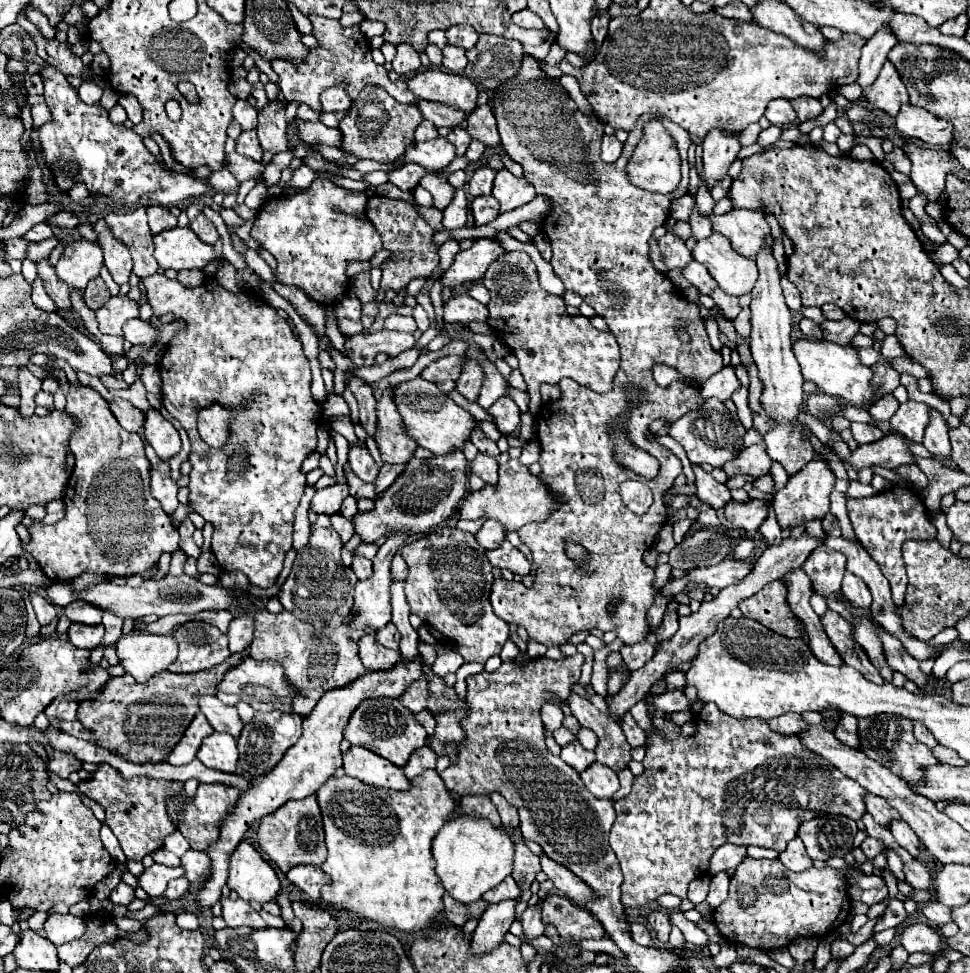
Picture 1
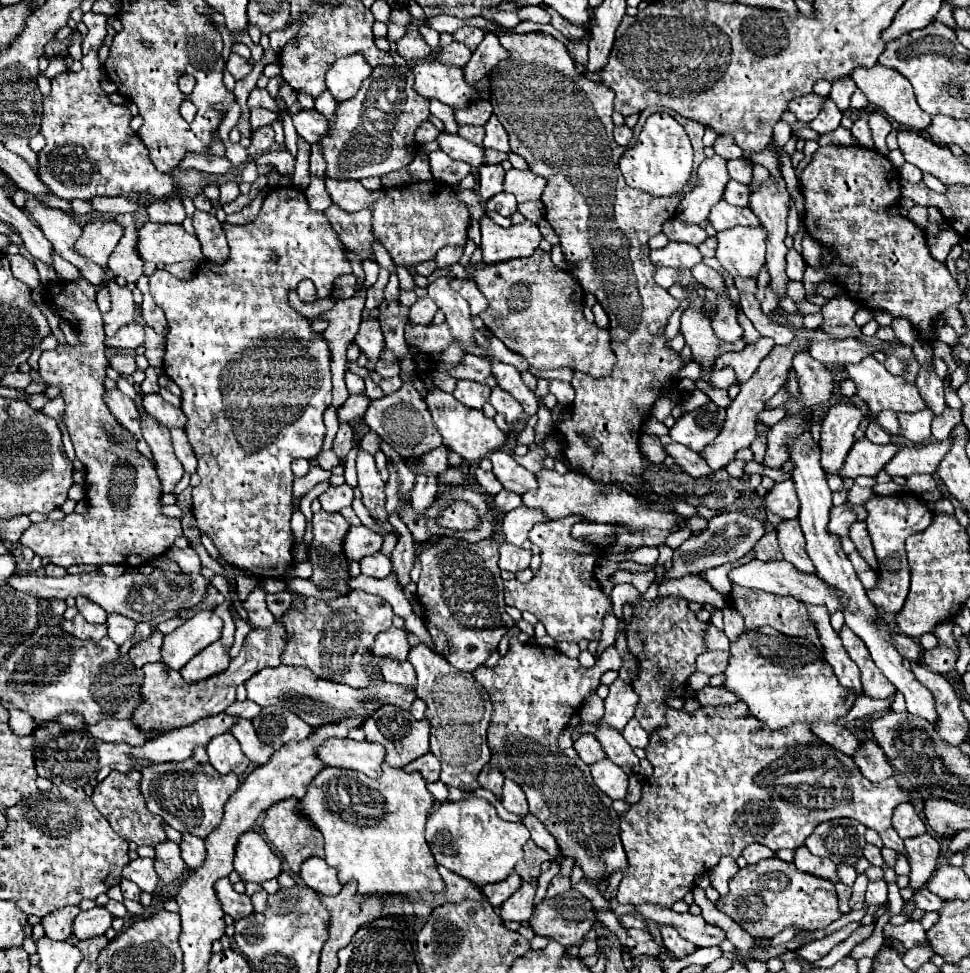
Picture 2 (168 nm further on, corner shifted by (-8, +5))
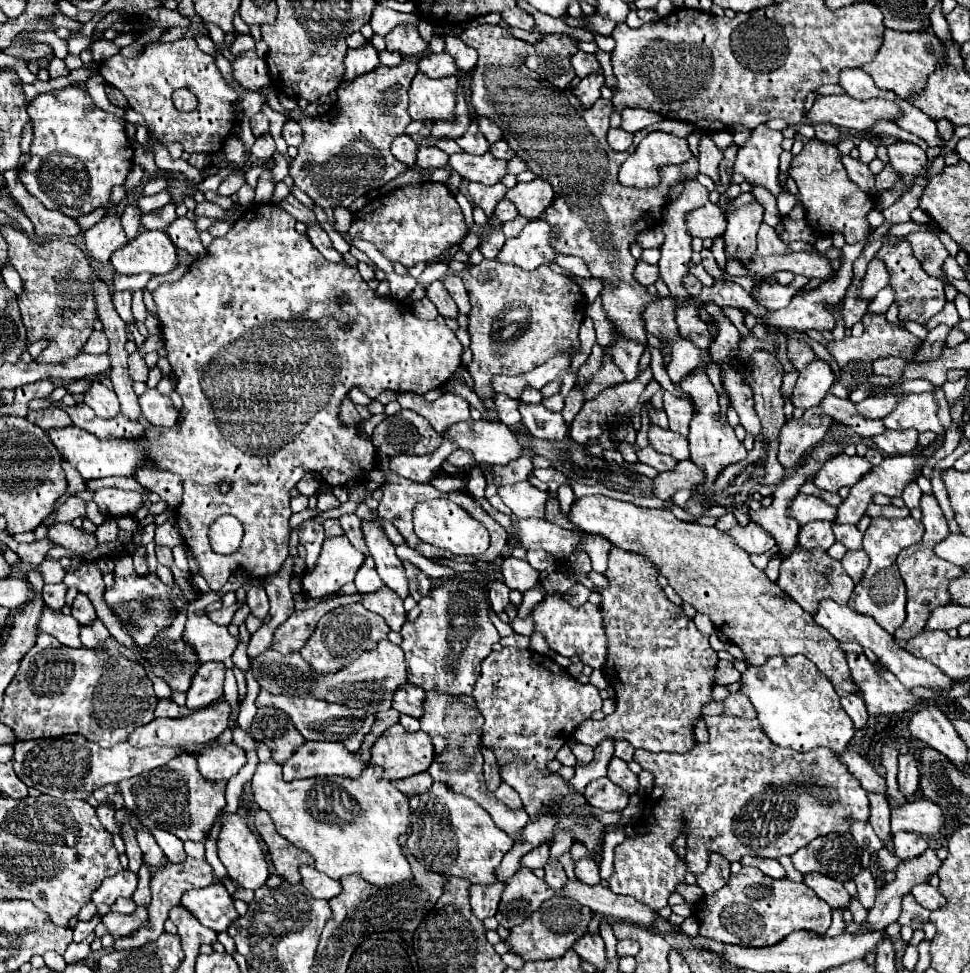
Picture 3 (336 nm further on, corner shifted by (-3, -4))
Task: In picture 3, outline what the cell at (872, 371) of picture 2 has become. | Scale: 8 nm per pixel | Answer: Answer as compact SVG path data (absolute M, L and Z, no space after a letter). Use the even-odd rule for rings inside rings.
M899 393L895 409L883 419L887 429L917 429L943 433L943 427L937 419L937 403L933 393Z

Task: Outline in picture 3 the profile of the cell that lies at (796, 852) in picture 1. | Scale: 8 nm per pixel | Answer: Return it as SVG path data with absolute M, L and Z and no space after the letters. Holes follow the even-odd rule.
M809 873L803 877L803 883L807 887L811 887L815 891L817 897L821 897L823 901L827 901L833 909L837 907L847 907L849 905L849 893L845 891L843 883L827 877L827 875L819 875L819 873Z

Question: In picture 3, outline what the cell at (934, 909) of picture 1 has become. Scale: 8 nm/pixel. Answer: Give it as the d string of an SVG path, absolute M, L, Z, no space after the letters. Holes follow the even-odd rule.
M905 895L903 899L903 913L899 917L901 925L909 925L913 929L923 929L925 923L929 921L929 911L921 907L913 895Z

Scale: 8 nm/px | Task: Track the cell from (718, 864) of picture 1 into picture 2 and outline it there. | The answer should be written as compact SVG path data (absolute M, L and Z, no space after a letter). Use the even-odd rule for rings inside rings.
M750 844L750 846L744 848L744 854L742 856L748 860L748 864L756 864L756 862L760 862L764 858L772 858L776 854L770 848L762 846L762 844Z

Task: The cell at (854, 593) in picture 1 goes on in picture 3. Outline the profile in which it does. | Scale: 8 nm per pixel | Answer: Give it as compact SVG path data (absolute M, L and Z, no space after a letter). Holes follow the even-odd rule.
M863 549L847 551L845 557L841 559L841 565L847 571L847 575L853 579L853 583L859 583L859 579L863 579L863 575L869 567L869 559L867 559L867 553Z

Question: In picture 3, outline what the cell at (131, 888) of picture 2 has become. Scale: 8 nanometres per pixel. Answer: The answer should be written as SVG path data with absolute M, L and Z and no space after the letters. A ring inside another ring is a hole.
M119 897L113 905L111 905L111 911L117 911L117 913L127 913L127 915L133 915L137 909L135 901L133 899L125 899L125 897Z

